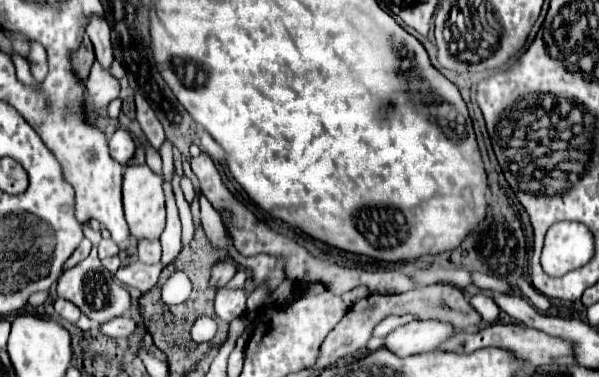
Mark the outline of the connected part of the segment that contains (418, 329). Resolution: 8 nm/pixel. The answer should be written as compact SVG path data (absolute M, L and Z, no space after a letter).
M414 320L410 324L404 324L390 332L384 338L386 350L398 354L400 358L432 352L436 350L444 340L448 340L454 334L454 328L448 322L438 320Z

